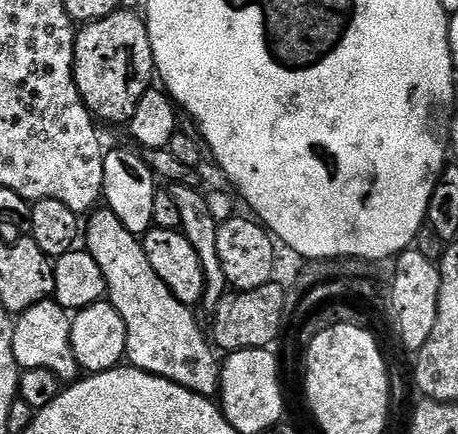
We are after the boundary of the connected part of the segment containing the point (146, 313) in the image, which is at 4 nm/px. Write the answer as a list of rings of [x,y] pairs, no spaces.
[[[107,208],[88,215],[83,226],[83,246],[99,264],[108,302],[123,316],[127,328],[128,365],[136,370],[171,380],[204,398],[213,400],[221,389],[221,362],[210,339],[201,331],[194,311],[184,306],[159,280],[151,260],[147,260],[145,243],[138,235],[123,228],[123,220]]]

